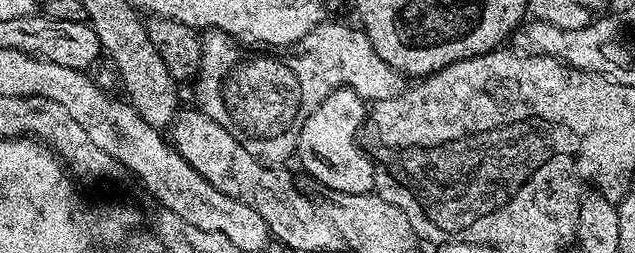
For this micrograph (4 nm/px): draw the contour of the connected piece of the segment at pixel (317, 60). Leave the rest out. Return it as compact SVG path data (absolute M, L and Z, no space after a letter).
M326 21L319 24L314 30L317 35L311 32L307 33L307 37L301 39L299 44L301 46L299 103L297 103L297 111L295 111L295 117L291 121L291 127L285 129L285 133L279 135L277 141L259 143L255 135L249 135L247 131L239 129L233 121L225 121L227 117L221 111L223 103L219 97L221 95L221 81L219 79L223 79L223 73L227 71L227 63L219 63L219 61L201 63L195 80L195 86L197 86L196 106L204 115L211 117L211 121L215 121L215 125L223 125L223 129L227 129L227 133L231 133L231 137L235 137L235 141L239 141L243 145L243 149L247 149L247 153L251 153L262 163L281 165L286 162L284 159L290 158L292 160L307 117L311 117L311 113L315 113L315 109L319 109L321 102L331 92L339 90L340 87L349 87L360 99L376 101L400 95L407 86L406 76L401 75L395 69L391 69L391 65L387 65L387 61L383 61L383 57L379 57L379 53L375 53L371 41L364 31L356 26L353 27L348 27L345 23Z

